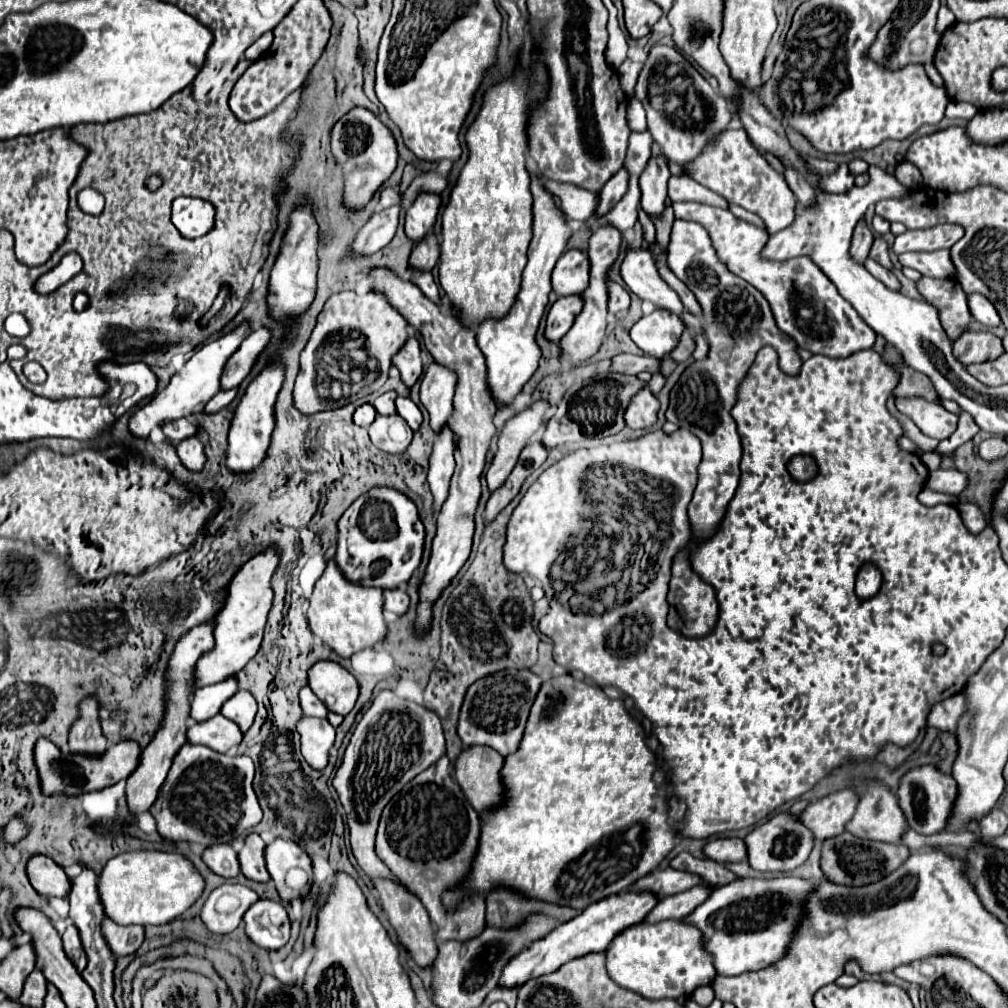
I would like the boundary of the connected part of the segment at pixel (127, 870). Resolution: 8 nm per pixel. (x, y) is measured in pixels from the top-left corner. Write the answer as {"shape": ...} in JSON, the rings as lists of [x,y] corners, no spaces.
{"shape":[[[130,851],[112,857],[100,879],[98,891],[106,917],[120,925],[166,925],[188,911],[204,893],[206,881],[196,865],[180,855],[168,851]]]}

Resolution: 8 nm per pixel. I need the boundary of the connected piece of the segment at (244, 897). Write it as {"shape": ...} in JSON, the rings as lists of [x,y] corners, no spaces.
{"shape":[[[224,883],[218,889],[214,889],[206,899],[202,909],[202,921],[212,933],[232,933],[240,925],[246,909],[256,899],[258,895],[248,887],[238,883]]]}

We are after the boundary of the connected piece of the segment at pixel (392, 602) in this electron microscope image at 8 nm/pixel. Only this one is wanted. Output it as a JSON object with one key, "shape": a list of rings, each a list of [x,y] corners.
{"shape":[[[392,589],[384,591],[384,609],[392,611],[396,615],[406,615],[406,609],[410,605],[410,597],[404,589]]]}

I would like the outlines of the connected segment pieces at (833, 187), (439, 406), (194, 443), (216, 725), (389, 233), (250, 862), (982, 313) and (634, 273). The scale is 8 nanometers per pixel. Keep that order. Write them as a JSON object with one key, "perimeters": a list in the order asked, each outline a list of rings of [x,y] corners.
{"perimeters":[[[[840,165],[840,169],[834,175],[826,175],[822,179],[822,187],[828,193],[846,193],[850,191],[850,187],[854,187],[854,177],[850,175],[846,165]]],[[[432,363],[422,377],[420,401],[430,413],[430,425],[434,431],[440,431],[442,423],[446,423],[454,413],[452,407],[454,383],[458,383],[454,371],[446,371],[446,367],[438,367],[438,363]]],[[[196,423],[196,425],[198,425],[198,435],[192,435],[190,439],[184,439],[184,441],[180,441],[176,445],[176,451],[178,451],[180,459],[182,459],[182,463],[192,471],[200,471],[204,467],[204,463],[206,463],[204,445],[200,441],[200,437],[204,435],[204,429],[202,429],[200,423]]],[[[216,715],[206,723],[196,723],[186,731],[188,743],[206,745],[218,753],[232,753],[236,745],[242,741],[242,733],[236,723]]],[[[400,205],[374,213],[372,219],[360,229],[354,241],[354,251],[362,255],[372,255],[380,251],[384,245],[388,245],[396,233],[398,215],[400,215]]],[[[252,833],[246,837],[244,847],[238,853],[240,869],[252,881],[268,881],[270,879],[270,875],[266,871],[266,863],[264,863],[264,847],[266,847],[266,843],[260,839],[260,835]]],[[[970,295],[968,297],[968,307],[970,307],[970,313],[976,321],[980,321],[982,325],[986,327],[996,327],[1000,325],[1000,319],[998,319],[998,313],[994,311],[994,305],[984,297],[984,295]]],[[[636,249],[628,251],[622,263],[622,277],[632,293],[636,293],[642,301],[654,303],[658,309],[668,309],[670,313],[682,317],[684,305],[678,299],[678,293],[672,291],[658,275],[658,267],[654,267],[654,259],[650,251]]]]}

